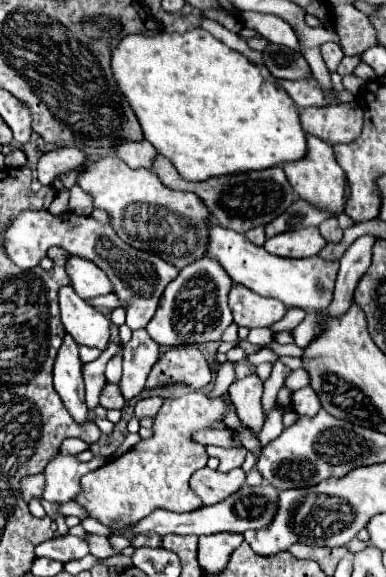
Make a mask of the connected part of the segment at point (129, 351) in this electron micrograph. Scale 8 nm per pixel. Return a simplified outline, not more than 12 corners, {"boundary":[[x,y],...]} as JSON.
{"boundary":[[143,328],[123,344],[125,400],[143,390],[157,358]]}

